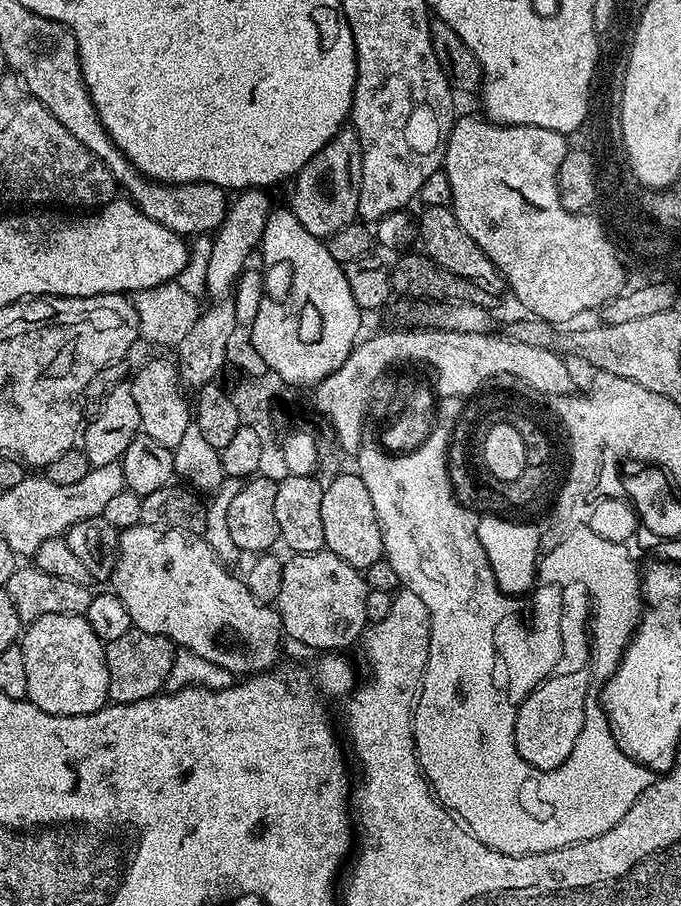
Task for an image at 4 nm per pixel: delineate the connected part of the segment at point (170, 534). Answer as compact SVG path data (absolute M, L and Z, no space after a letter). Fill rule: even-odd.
M136 524L132 528L125 528L119 533L120 541L116 546L116 554L112 566L112 579L110 581L111 591L115 592L117 598L126 606L126 614L130 614L132 626L135 631L146 634L162 634L173 644L180 648L189 648L198 658L206 658L206 662L214 662L222 670L231 672L240 678L247 678L257 672L269 671L277 663L280 656L280 640L282 641L282 629L280 627L280 614L275 607L261 604L255 591L248 588L232 572L227 572L225 561L216 557L214 551L207 542L199 535L180 532L177 528L155 528L149 524Z

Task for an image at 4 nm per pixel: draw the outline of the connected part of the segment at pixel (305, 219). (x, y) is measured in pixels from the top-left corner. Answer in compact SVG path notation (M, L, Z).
M345 126L340 129L302 170L294 177L296 189L292 192L290 210L302 222L310 234L331 238L335 232L353 223L358 216L358 194L362 182L362 146L356 129Z

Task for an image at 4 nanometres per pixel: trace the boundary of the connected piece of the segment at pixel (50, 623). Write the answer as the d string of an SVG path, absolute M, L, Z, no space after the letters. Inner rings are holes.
M42 614L33 624L23 629L19 641L22 655L26 657L26 690L28 703L38 706L46 714L55 716L81 716L94 714L109 703L108 667L104 657L105 641L90 630L90 622L85 616L74 614Z

